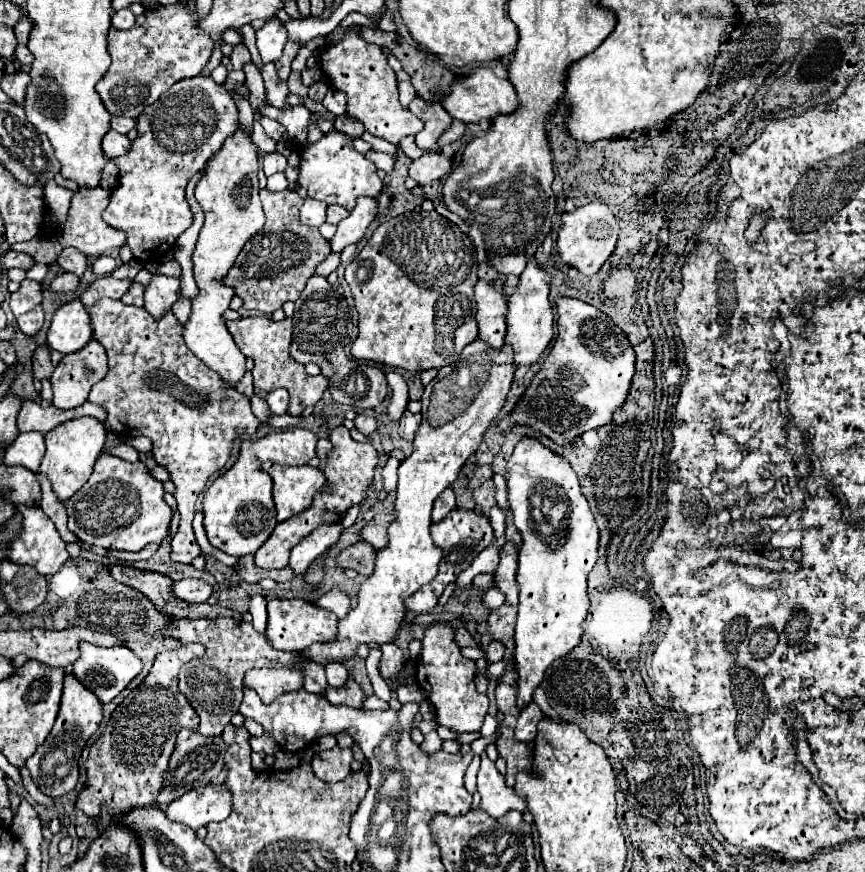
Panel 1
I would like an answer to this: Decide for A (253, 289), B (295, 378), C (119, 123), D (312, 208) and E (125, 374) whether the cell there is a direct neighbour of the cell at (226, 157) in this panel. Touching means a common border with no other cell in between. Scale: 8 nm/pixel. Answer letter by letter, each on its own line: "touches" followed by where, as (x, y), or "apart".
A: touches (246, 243)
B: touches (233, 339)
C: apart
D: apart
E: touches (203, 361)

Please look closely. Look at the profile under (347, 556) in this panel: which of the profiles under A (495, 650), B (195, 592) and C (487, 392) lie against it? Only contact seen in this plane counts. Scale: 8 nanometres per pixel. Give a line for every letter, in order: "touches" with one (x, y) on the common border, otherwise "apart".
A: apart
B: apart
C: touches (374, 564)

